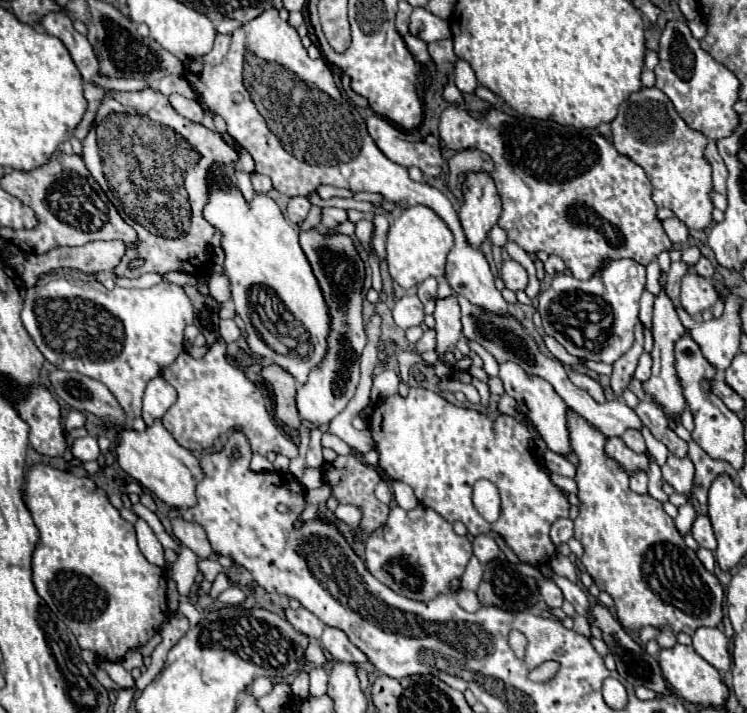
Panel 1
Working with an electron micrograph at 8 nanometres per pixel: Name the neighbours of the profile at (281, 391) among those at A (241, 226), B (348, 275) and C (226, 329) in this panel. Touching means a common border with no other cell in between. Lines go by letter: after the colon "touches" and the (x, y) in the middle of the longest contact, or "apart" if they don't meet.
A: touches (283, 369)
B: touches (296, 405)
C: apart

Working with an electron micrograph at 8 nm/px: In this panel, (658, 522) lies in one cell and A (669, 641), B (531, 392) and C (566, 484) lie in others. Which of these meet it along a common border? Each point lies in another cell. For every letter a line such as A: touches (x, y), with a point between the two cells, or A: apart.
A: touches (670, 628)
B: touches (569, 433)
C: touches (576, 485)

